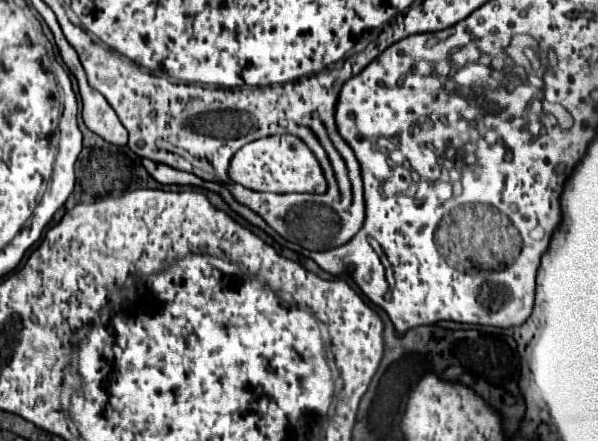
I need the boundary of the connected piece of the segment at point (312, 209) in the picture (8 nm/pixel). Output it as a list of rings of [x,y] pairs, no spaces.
[[[330,173],[330,177],[326,179],[328,179],[328,191],[324,195],[308,195],[308,193],[278,195],[278,193],[260,193],[246,187],[228,187],[228,189],[240,203],[248,205],[258,215],[262,215],[268,221],[268,225],[274,231],[278,231],[284,239],[298,243],[310,251],[326,251],[350,241],[358,233],[358,229],[362,229],[362,221],[364,221],[364,199],[358,197],[356,189],[352,195],[350,209],[342,209],[340,189],[334,173]]]

